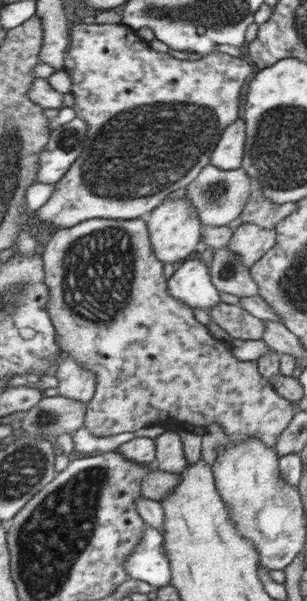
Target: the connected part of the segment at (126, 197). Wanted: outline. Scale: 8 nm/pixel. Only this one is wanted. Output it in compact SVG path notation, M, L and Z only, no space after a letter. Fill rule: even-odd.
M78 23L70 28L69 50L66 50L65 59L63 59L62 70L69 74L71 78L71 96L73 96L73 106L71 110L77 118L88 124L88 132L85 133L85 150L81 149L81 158L75 158L67 172L53 184L50 198L33 211L31 216L45 224L57 224L57 228L71 228L73 225L79 225L81 221L88 221L95 218L113 219L121 221L131 221L139 218L143 212L153 210L155 206L161 204L161 200L177 190L184 188L187 182L195 179L197 172L209 164L209 152L216 146L217 140L220 140L221 133L227 126L233 124L237 118L237 102L239 102L239 88L241 84L251 76L251 66L245 64L245 60L238 57L231 57L227 54L215 51L211 54L203 55L198 60L179 60L171 57L169 54L157 53L151 50L145 42L137 38L134 29L131 29L120 23L114 24L84 24Z

